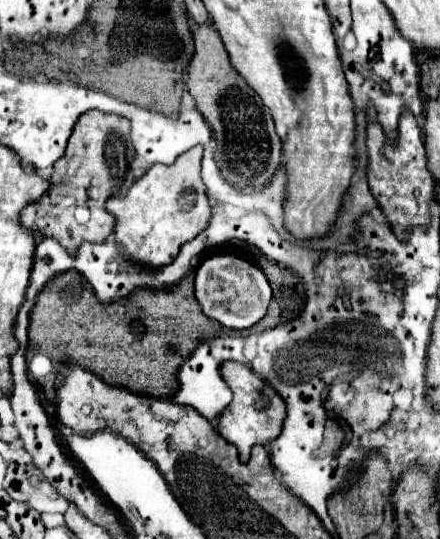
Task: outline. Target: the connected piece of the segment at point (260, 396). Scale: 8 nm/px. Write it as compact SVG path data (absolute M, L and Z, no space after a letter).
M225 361L221 365L221 375L233 391L233 401L217 417L217 431L223 435L223 439L227 439L227 443L237 447L241 461L247 463L253 445L265 445L281 433L285 419L285 401L269 383L263 383L263 379L259 379L253 369L243 363Z

